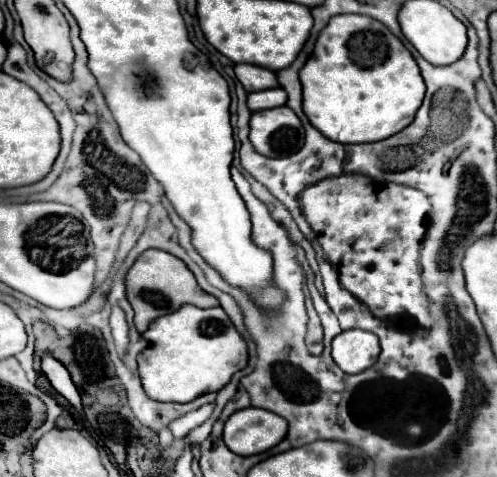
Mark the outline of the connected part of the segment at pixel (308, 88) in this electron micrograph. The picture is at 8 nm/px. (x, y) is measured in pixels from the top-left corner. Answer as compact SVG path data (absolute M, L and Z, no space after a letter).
M361 14L333 16L321 30L313 56L299 72L303 84L303 112L309 122L329 140L341 144L363 144L385 140L407 128L425 96L425 82L419 66L403 42L381 22Z

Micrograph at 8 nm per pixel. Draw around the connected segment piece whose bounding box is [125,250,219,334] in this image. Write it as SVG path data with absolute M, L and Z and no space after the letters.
M145 250L129 268L125 276L125 288L127 288L127 300L135 310L135 326L141 334L149 328L149 324L155 318L169 314L183 304L193 304L197 308L211 308L219 304L215 296L203 292L197 286L193 272L185 266L183 260L163 250Z

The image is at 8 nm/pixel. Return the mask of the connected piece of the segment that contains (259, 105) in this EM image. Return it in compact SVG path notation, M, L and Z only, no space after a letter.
M269 88L261 92L251 92L247 96L247 106L251 112L277 108L277 106L283 106L285 102L287 102L287 92L283 88Z

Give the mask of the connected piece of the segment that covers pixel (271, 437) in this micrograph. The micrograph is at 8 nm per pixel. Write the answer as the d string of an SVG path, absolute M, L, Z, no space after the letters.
M249 406L229 416L225 422L223 440L231 452L253 456L277 446L285 438L285 432L285 418L269 410Z

